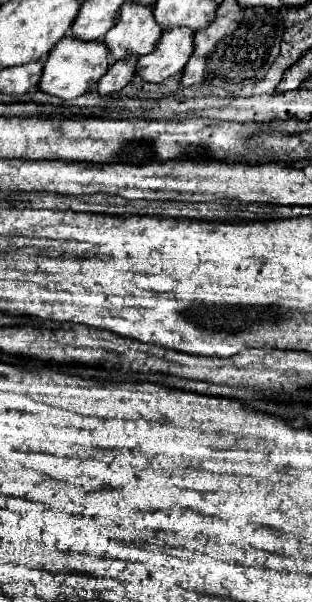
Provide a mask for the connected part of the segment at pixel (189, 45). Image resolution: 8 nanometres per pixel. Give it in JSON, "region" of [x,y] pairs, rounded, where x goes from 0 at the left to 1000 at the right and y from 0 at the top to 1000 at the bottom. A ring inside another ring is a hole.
{"region":[[[554,47],[554,53],[516,56],[503,80],[484,90],[465,90],[446,96],[439,123],[471,136],[522,136],[522,133],[574,123],[593,113],[612,90],[619,90],[619,53],[606,53],[606,47]]]}

